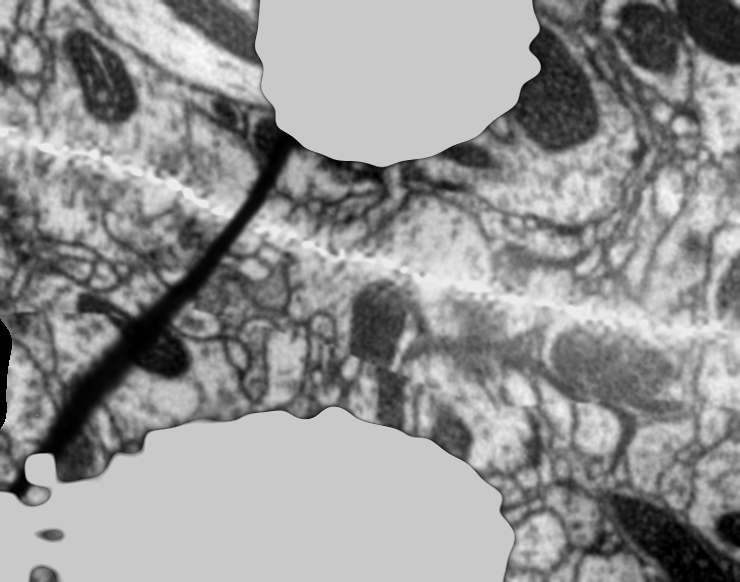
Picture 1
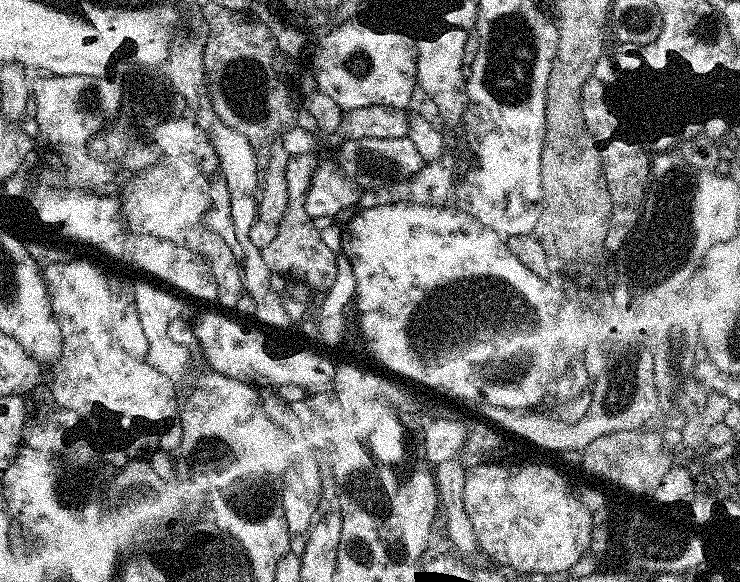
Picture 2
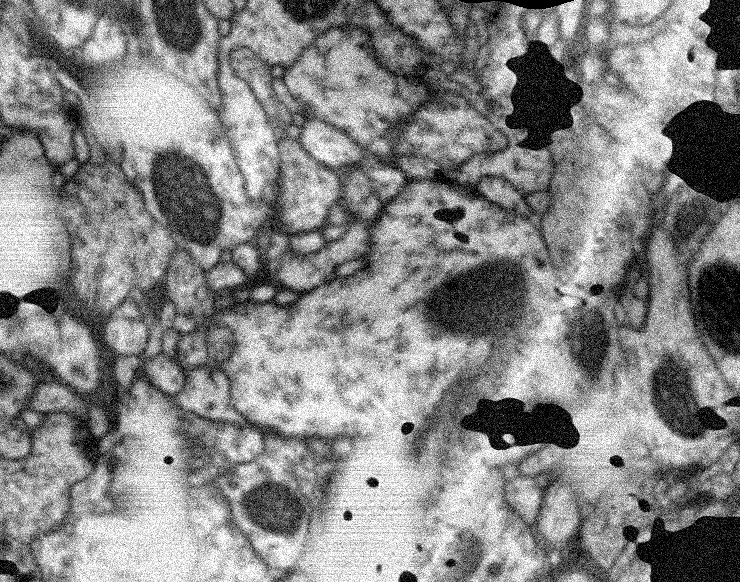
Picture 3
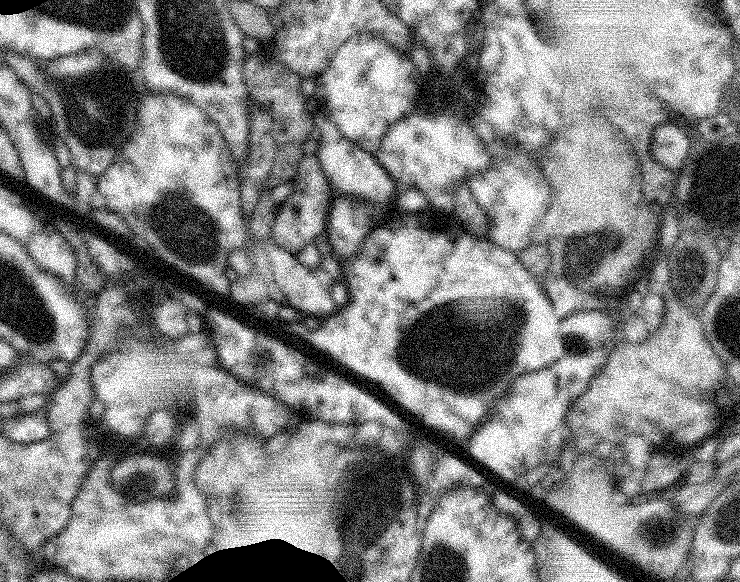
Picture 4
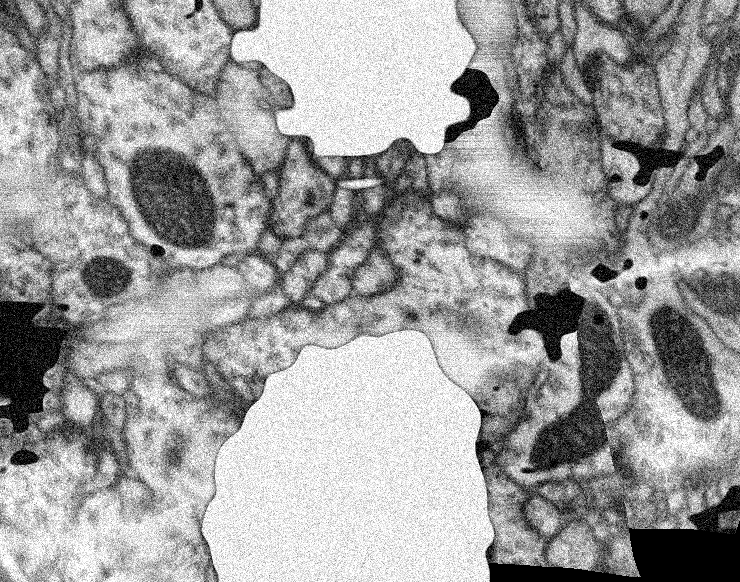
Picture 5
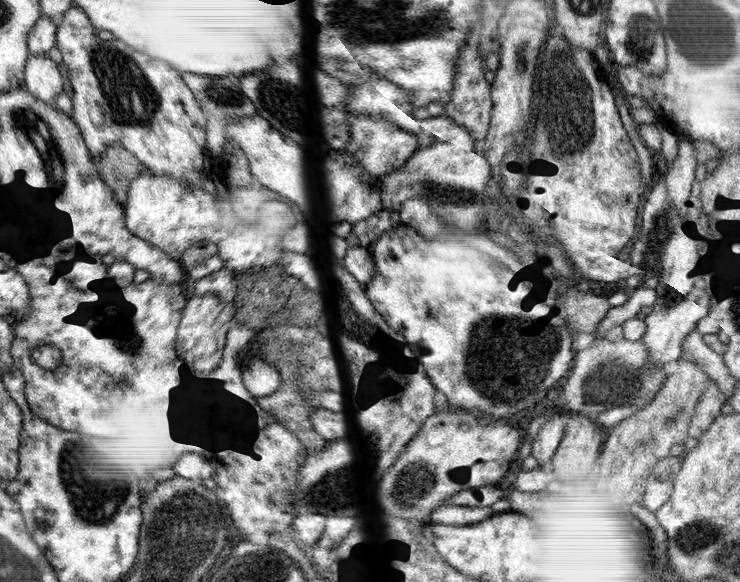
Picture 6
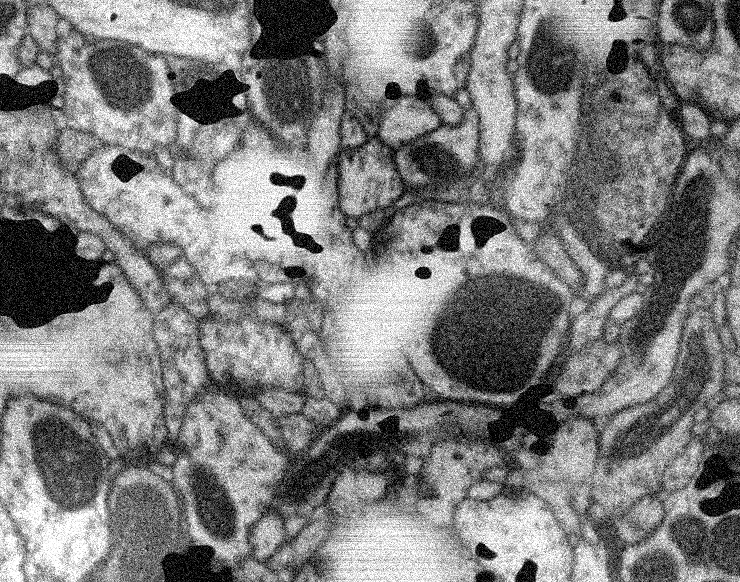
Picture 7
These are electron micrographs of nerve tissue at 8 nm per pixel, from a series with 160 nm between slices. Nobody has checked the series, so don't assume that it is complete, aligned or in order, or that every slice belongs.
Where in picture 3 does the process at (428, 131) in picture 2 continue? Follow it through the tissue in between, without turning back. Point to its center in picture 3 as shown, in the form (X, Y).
(502, 193)

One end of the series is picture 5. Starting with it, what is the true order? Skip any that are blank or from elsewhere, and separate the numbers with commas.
5, 3, 4, 2, 7, 6, 1

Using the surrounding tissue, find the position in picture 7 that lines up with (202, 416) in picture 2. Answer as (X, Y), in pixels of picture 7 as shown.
(189, 425)

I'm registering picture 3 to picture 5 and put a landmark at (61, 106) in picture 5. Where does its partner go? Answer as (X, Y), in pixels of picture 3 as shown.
(79, 101)

